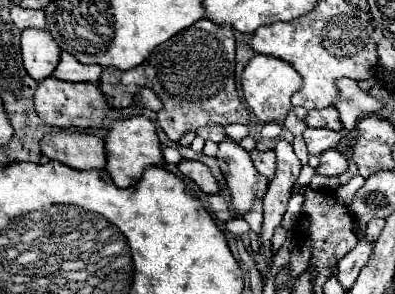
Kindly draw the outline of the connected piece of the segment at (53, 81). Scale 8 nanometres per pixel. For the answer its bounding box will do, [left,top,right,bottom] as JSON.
[34,77,112,129]

